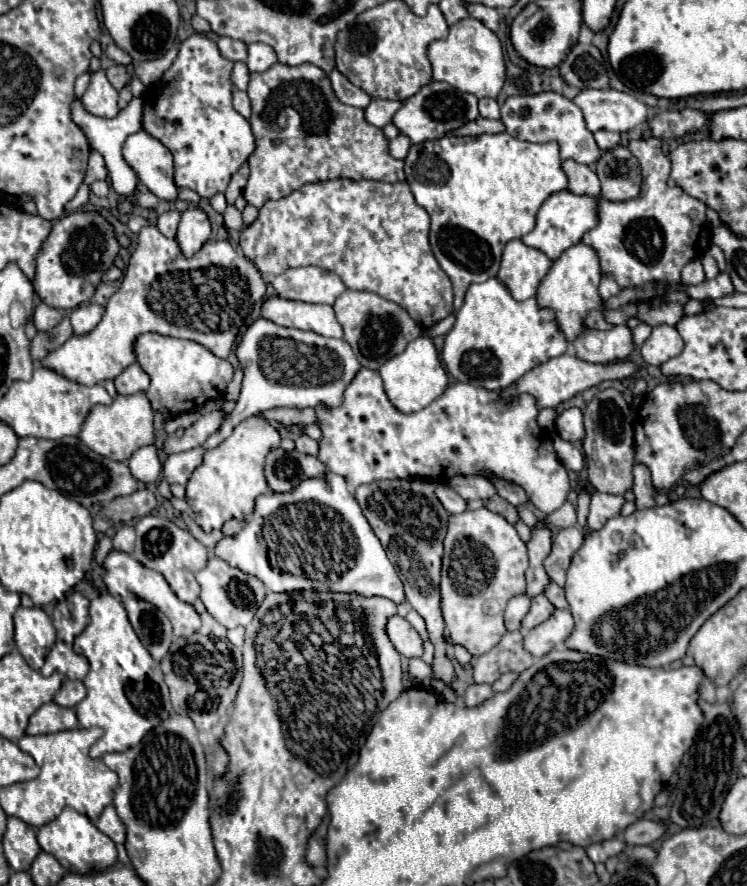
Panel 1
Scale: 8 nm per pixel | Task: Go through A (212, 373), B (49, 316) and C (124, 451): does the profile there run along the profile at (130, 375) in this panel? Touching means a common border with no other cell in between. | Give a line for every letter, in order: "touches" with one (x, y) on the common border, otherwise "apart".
A: touches (146, 372)
B: apart
C: touches (131, 393)

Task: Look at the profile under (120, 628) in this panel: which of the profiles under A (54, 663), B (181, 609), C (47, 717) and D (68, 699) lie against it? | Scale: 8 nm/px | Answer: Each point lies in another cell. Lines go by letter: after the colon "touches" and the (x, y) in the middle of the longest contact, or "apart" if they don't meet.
A: touches (85, 657)
B: touches (113, 595)
C: touches (77, 717)
D: touches (85, 694)

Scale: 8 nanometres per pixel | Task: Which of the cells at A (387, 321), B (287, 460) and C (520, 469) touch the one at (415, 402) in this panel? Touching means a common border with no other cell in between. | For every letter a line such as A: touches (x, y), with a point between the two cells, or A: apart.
A: touches (400, 353)
B: apart
C: touches (395, 404)

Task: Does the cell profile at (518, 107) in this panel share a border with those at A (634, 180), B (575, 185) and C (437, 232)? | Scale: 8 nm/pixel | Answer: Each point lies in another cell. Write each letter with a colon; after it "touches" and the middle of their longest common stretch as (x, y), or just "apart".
A: touches (598, 159)
B: touches (577, 161)
C: touches (536, 142)

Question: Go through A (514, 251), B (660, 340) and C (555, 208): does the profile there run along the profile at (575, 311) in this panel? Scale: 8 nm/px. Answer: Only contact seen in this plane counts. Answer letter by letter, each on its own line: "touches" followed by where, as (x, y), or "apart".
A: touches (543, 278)
B: apart
C: touches (566, 249)

